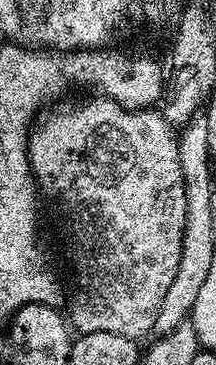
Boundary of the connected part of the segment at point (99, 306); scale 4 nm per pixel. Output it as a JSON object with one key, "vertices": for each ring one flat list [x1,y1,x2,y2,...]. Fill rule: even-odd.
{"vertices":[[90,97,87,103,72,104,62,101,57,106,51,105,39,114,30,129,28,141,28,157,30,172,34,174,34,182,41,194,46,195,58,206,58,215,62,218,62,231,66,234,66,243,70,246,70,259,78,270,78,287,69,288,68,303,70,311,68,319,75,332,88,333,120,333,120,337,128,337,135,341,141,335,150,335,152,324,156,321,156,313,164,301,168,289,172,285,172,277,176,277,176,265,180,265,180,245,186,225,186,198,184,197,184,173,180,173,180,149,175,128,166,120,165,114,158,109,130,111,122,107,114,99],[46,147,50,147,50,167,46,167]]}

